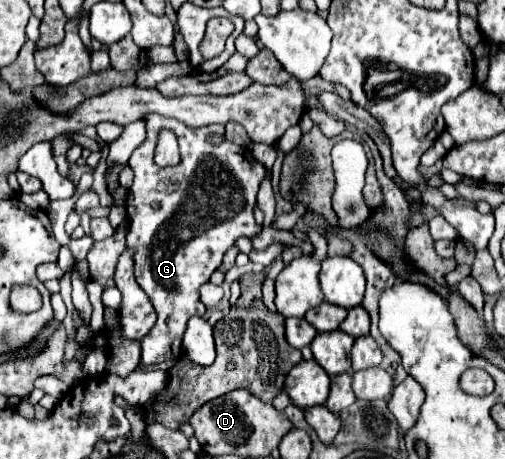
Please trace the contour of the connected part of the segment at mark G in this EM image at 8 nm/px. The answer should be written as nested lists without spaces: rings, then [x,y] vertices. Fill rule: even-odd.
[[[146,114],[144,122],[146,138],[128,162],[134,168],[134,184],[126,200],[130,222],[126,246],[134,250],[136,282],[148,294],[150,302],[154,302],[158,320],[141,340],[140,367],[180,358],[186,320],[190,316],[204,316],[206,310],[200,302],[200,286],[210,280],[238,238],[260,234],[260,226],[254,220],[254,206],[260,184],[268,176],[268,170],[254,160],[250,148],[230,140],[222,140],[220,144],[208,142],[210,134],[224,138],[222,124],[188,128],[160,114]],[[162,128],[172,130],[180,144],[180,164],[170,168],[158,168],[152,160],[154,136]]]

